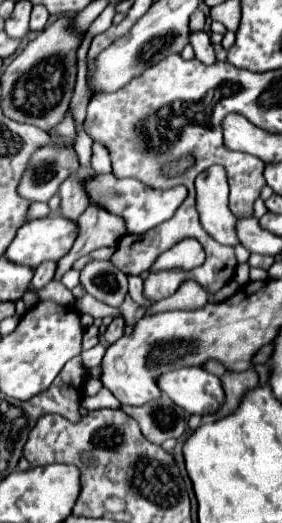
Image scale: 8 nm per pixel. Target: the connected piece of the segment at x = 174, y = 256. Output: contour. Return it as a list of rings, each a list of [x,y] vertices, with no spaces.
[[[185,238],[185,240],[177,242],[173,248],[165,250],[161,256],[157,256],[157,260],[149,268],[149,272],[159,272],[159,270],[167,270],[167,268],[191,270],[203,262],[205,262],[203,246],[193,238]]]

